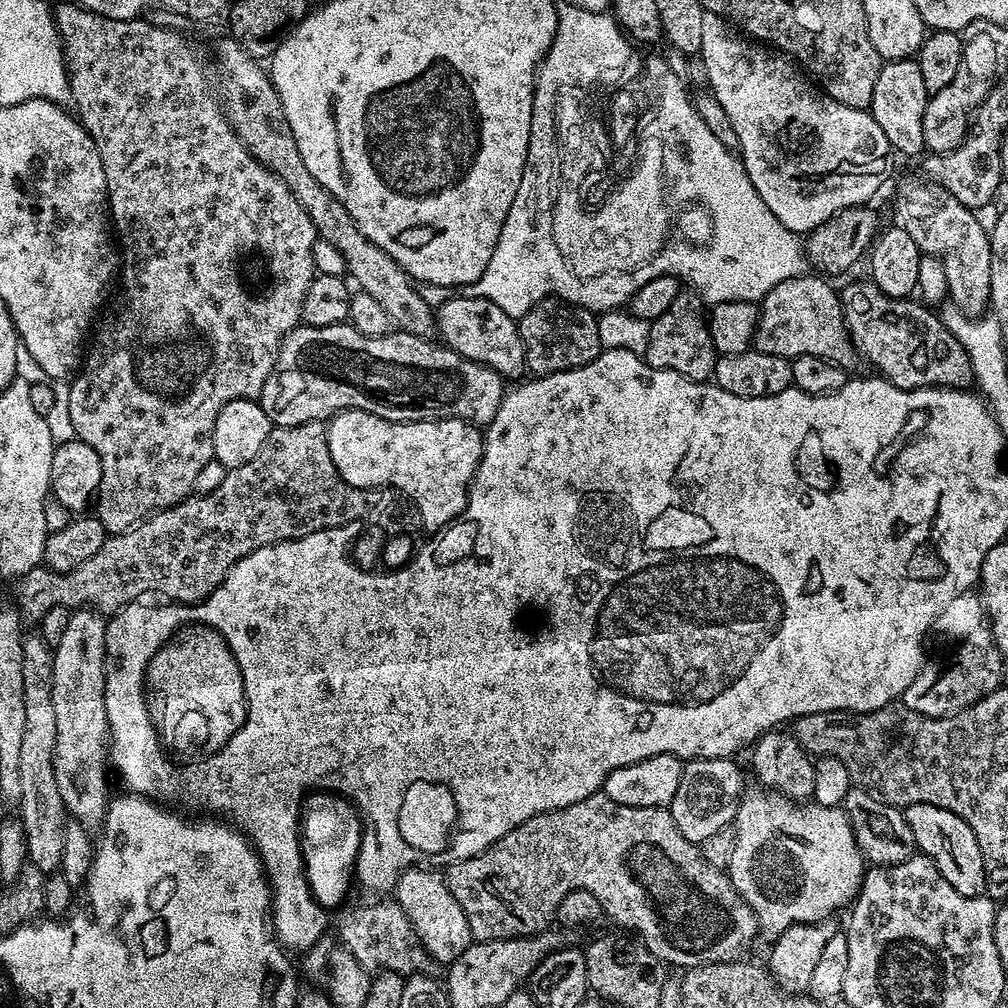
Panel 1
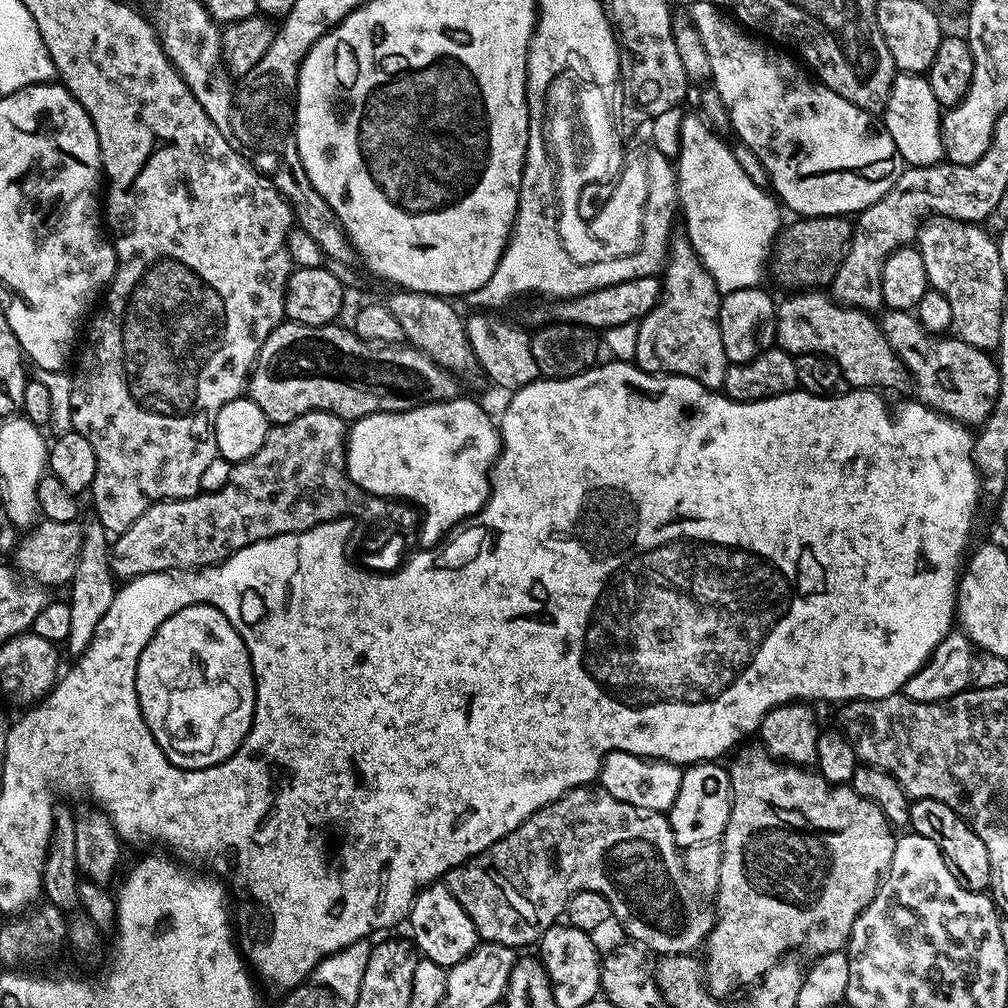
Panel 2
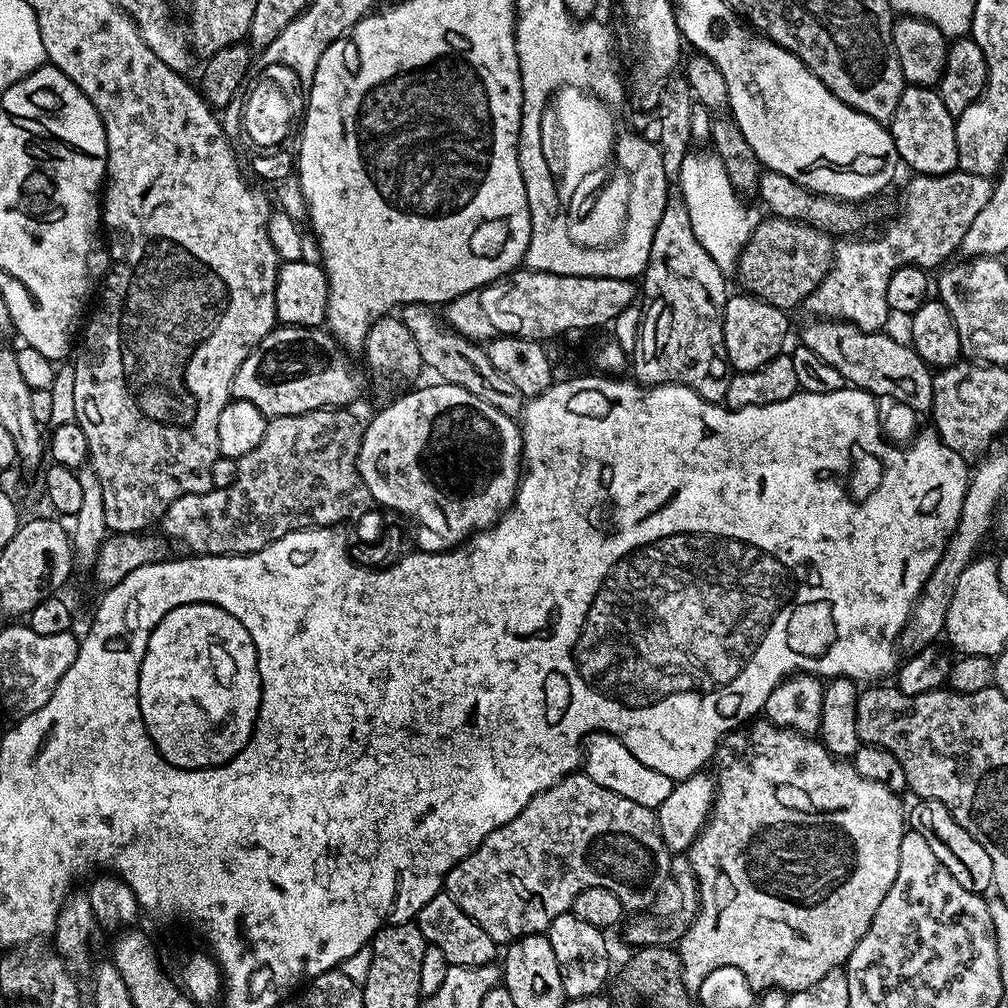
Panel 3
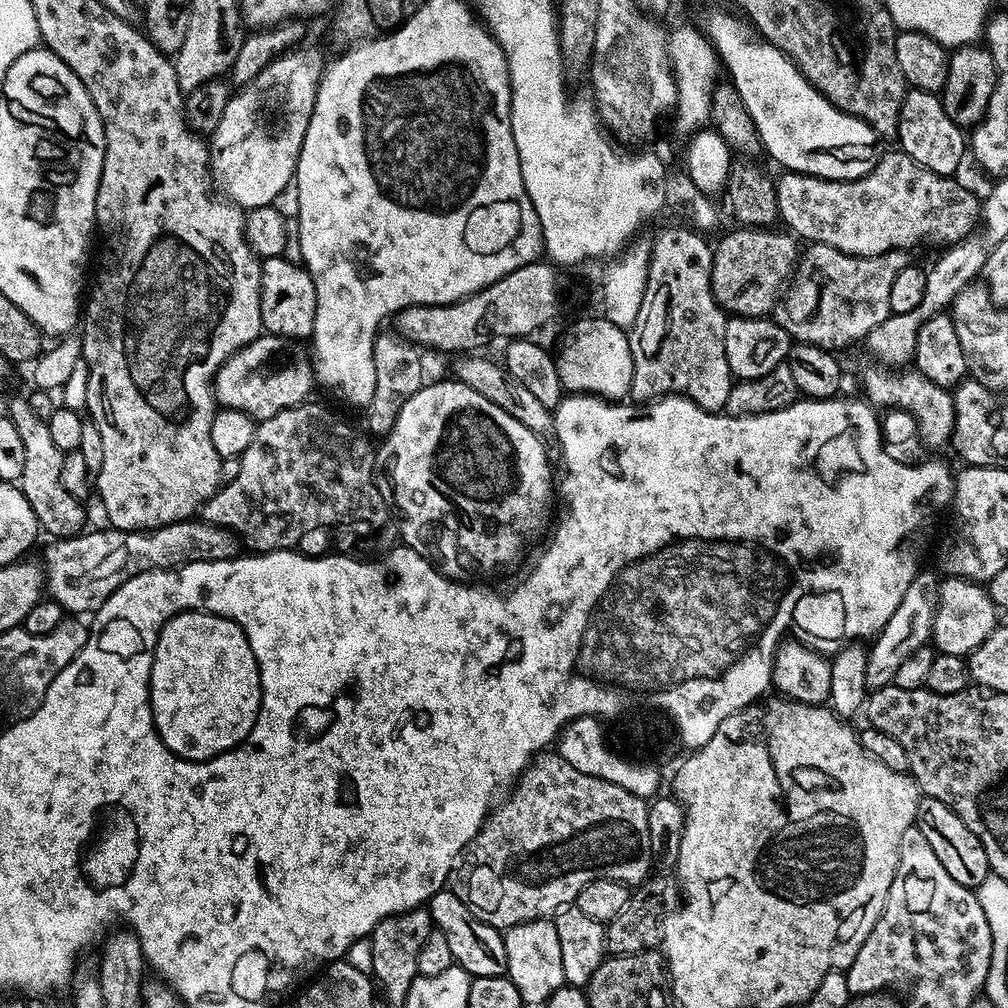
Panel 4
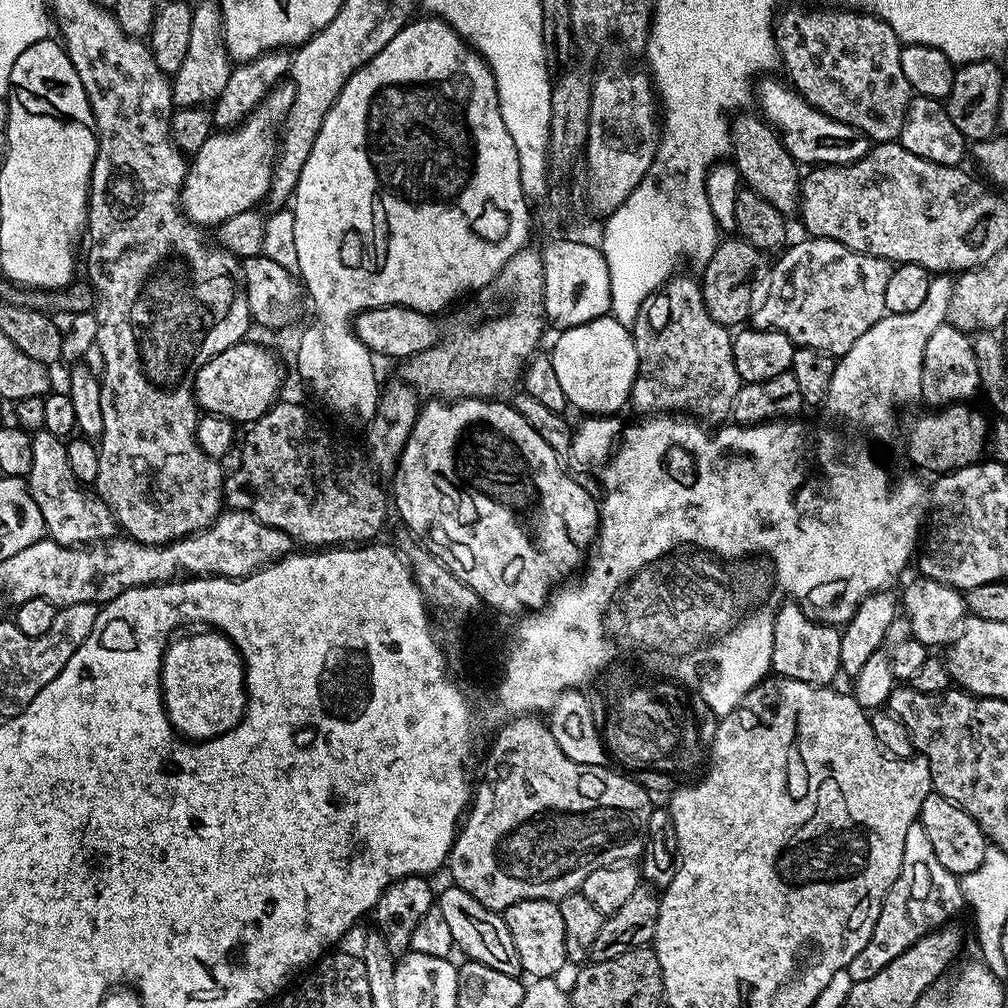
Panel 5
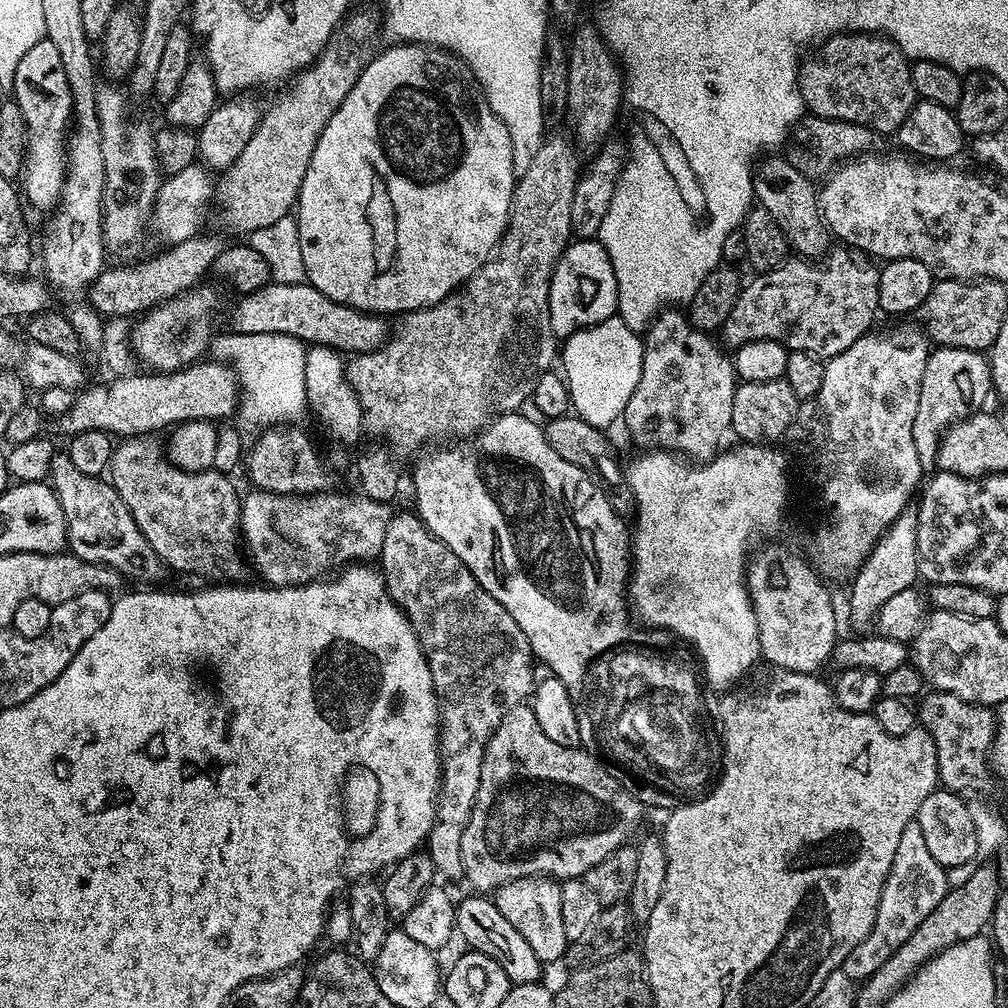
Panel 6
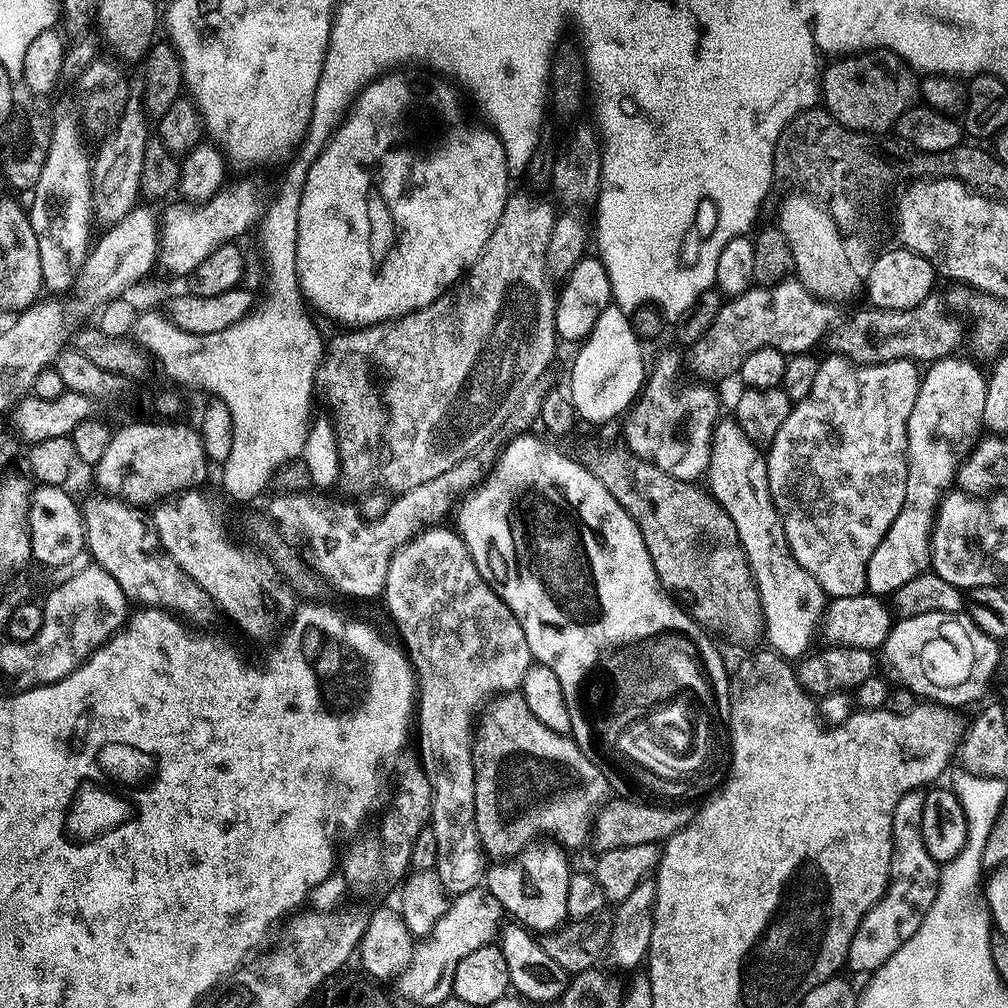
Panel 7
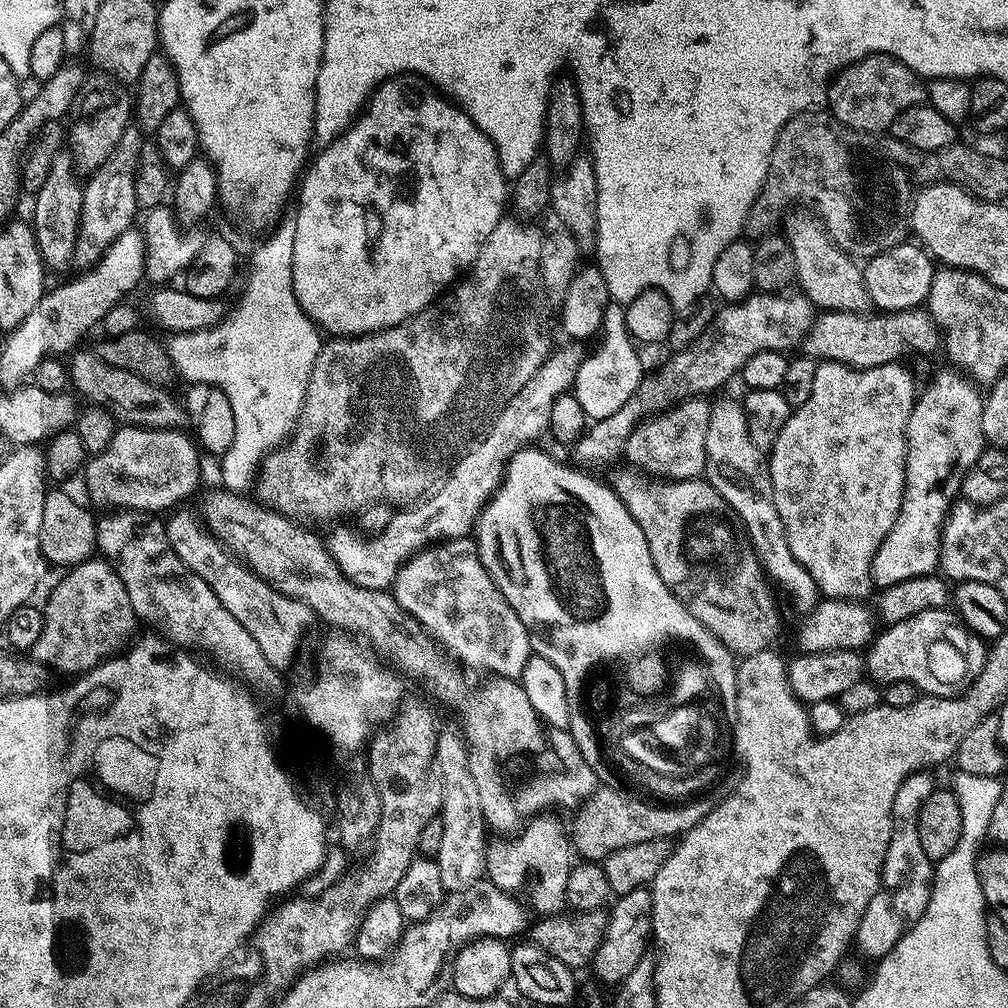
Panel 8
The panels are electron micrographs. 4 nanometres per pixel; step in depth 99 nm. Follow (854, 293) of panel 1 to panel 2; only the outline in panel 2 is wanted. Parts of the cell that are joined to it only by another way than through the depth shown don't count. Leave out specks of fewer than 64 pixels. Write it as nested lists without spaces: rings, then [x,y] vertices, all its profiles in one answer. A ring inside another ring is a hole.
[[[888,310],[883,314],[884,317],[879,317],[879,326],[890,342],[892,353],[899,356],[908,369],[911,383],[916,383],[915,399],[958,424],[983,425],[992,413],[1000,389],[995,359],[985,349],[970,346],[955,335],[927,332],[912,312]]]

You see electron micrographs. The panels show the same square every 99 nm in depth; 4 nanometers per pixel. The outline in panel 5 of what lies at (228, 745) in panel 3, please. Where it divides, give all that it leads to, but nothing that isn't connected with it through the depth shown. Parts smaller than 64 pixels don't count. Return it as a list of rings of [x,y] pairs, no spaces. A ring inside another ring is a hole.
[[[192,630],[189,636],[177,635],[164,651],[160,667],[160,688],[164,691],[164,709],[173,729],[189,742],[212,740],[236,728],[248,705],[244,686],[244,660],[229,636],[215,630]]]

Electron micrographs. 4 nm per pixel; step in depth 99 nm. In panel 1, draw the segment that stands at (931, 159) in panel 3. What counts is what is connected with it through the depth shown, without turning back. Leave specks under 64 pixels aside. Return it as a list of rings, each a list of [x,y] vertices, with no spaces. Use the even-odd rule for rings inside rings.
[[[916,59],[889,60],[881,67],[878,82],[874,84],[870,111],[878,126],[882,126],[882,134],[886,134],[897,153],[900,151],[904,156],[919,157],[925,151],[922,114],[928,105],[929,95],[926,85],[922,82],[922,70],[918,70]]]

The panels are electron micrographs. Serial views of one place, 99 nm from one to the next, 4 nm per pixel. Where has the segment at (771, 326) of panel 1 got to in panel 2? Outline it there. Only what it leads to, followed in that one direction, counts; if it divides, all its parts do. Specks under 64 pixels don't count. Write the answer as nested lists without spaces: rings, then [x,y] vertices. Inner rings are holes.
[[[800,290],[777,303],[776,344],[793,354],[827,356],[838,365],[849,385],[856,390],[907,385],[910,380],[908,369],[900,357],[892,353],[884,331],[872,319],[869,313],[861,312],[859,308],[849,308],[837,302],[827,291]]]

